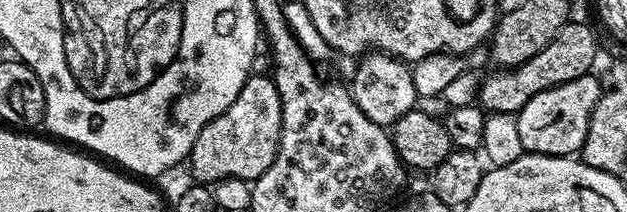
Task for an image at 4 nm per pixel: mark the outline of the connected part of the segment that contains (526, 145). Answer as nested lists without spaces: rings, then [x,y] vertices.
[[[588,72],[577,76],[577,80],[569,80],[545,92],[537,92],[537,96],[533,96],[533,100],[529,100],[529,104],[519,110],[517,132],[521,135],[521,144],[526,153],[565,158],[582,151],[593,108],[597,108],[597,100],[603,95],[600,79],[595,79],[593,75]]]

